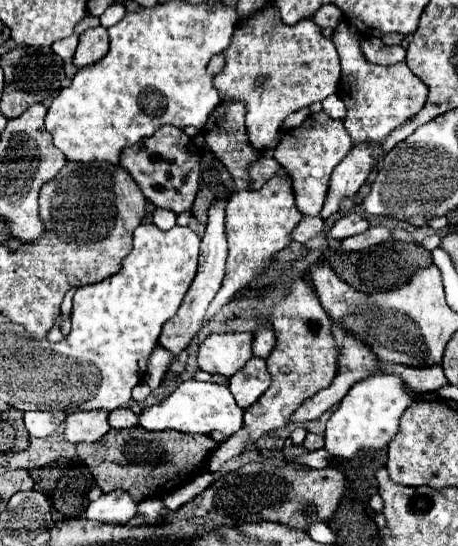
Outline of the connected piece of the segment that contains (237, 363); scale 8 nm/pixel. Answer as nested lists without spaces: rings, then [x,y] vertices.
[[[212,333],[198,349],[198,367],[210,375],[222,375],[226,381],[240,371],[252,357],[252,335],[250,333]]]

